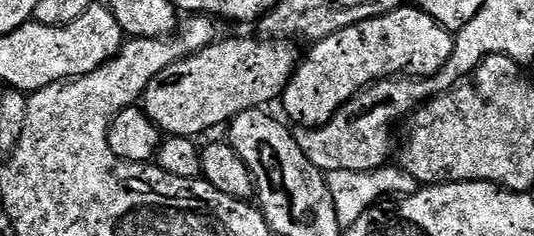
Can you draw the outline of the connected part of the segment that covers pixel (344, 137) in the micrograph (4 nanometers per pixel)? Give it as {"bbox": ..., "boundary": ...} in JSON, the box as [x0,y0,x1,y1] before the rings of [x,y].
{"bbox":[294,109,396,173],"boundary":[[[378,109],[353,125],[337,125],[334,121],[316,127],[301,127],[294,132],[295,144],[312,166],[322,171],[347,170],[350,173],[366,173],[384,168],[383,157],[391,153],[391,127],[396,119],[387,110]]]}

